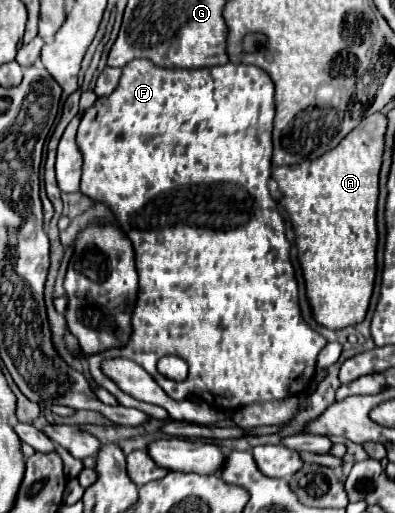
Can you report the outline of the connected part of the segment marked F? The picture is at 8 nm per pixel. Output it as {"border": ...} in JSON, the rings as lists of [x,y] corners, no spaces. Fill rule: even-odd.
{"border":[[[146,59],[130,61],[122,69],[122,77],[120,77],[120,83],[114,89],[114,93],[108,97],[98,97],[94,107],[90,107],[82,115],[78,135],[76,135],[76,143],[78,143],[78,149],[82,153],[80,191],[86,197],[104,201],[112,209],[118,225],[122,227],[122,231],[128,235],[128,239],[134,245],[139,285],[138,293],[136,293],[136,305],[132,311],[132,337],[130,337],[128,345],[118,347],[118,349],[108,349],[106,353],[98,353],[98,355],[84,355],[84,351],[80,349],[80,343],[76,341],[76,337],[72,333],[64,335],[64,343],[74,357],[86,357],[86,361],[90,365],[92,379],[100,387],[108,389],[118,399],[118,405],[140,409],[154,419],[164,419],[160,407],[142,403],[134,397],[128,397],[106,375],[102,375],[100,361],[108,359],[108,357],[126,357],[126,359],[136,361],[140,367],[144,367],[154,377],[154,381],[166,391],[166,395],[176,399],[176,401],[182,401],[194,393],[200,399],[204,399],[208,405],[212,405],[214,409],[222,409],[222,411],[240,409],[240,407],[246,407],[250,403],[276,401],[276,399],[300,395],[312,383],[312,379],[316,375],[316,357],[318,357],[320,349],[326,345],[326,339],[302,323],[300,309],[298,309],[298,285],[296,285],[294,269],[292,269],[292,263],[288,257],[290,243],[284,235],[284,219],[276,209],[276,201],[268,193],[270,167],[272,167],[270,165],[270,159],[272,159],[272,119],[274,119],[274,85],[272,85],[270,77],[254,65],[226,63],[222,67],[204,67],[204,69],[188,71],[188,69],[162,69],[162,67],[152,65]],[[166,355],[176,355],[188,363],[188,367],[190,367],[188,381],[176,383],[176,381],[170,381],[166,377],[160,377],[156,363],[160,357],[166,357]]]}

